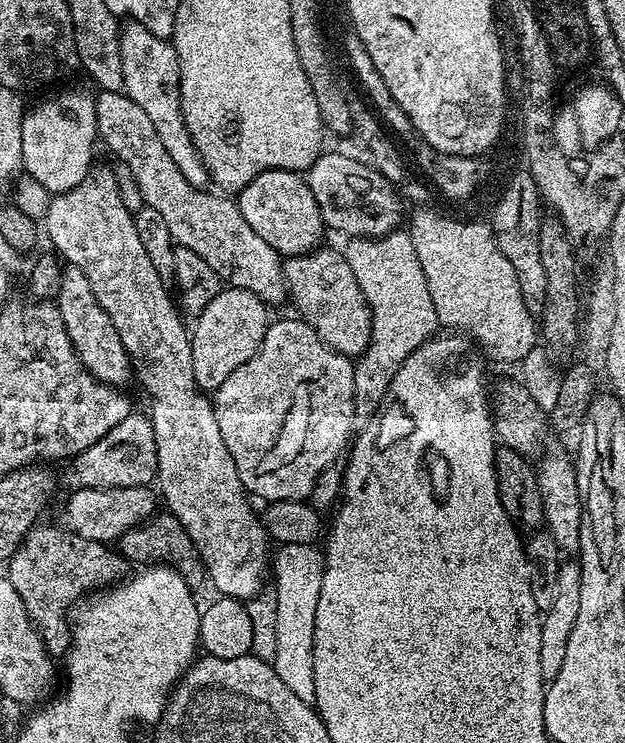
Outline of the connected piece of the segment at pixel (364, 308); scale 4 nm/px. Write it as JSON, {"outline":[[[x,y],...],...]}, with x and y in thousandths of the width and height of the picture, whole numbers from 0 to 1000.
{"outline":[[[514,331],[486,345],[462,345],[453,351],[459,402],[475,415],[478,429],[496,437],[538,474],[574,482],[589,468],[595,448],[595,419],[554,353],[549,338]]]}

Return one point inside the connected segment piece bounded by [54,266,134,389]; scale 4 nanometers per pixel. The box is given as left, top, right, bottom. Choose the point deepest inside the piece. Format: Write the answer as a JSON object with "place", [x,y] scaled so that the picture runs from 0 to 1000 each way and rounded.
{"place":[146,448]}

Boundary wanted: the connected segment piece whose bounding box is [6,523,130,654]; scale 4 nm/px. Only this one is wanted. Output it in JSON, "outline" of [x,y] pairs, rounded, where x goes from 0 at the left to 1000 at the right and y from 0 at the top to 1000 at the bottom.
{"outline":[[[69,705],[38,720],[26,744],[10,756],[10,774],[22,794],[29,794],[45,833],[58,841],[77,876],[94,880],[112,865],[112,825],[117,820],[142,799],[194,785],[206,774],[208,760],[190,742],[179,739],[178,743],[168,729],[139,727],[123,716]]]}

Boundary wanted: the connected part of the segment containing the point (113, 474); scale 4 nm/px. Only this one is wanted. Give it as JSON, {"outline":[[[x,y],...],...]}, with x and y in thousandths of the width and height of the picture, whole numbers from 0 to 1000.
{"outline":[[[213,557],[195,563],[170,590],[150,595],[136,608],[114,615],[109,646],[117,658],[200,657],[237,654],[250,646],[253,633],[253,600],[246,595],[246,573],[235,559]]]}

